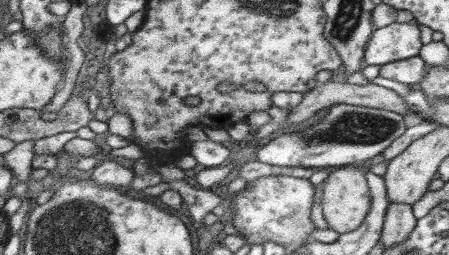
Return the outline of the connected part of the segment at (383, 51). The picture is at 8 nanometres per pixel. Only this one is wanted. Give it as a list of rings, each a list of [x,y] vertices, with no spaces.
[[[416,21],[380,27],[371,33],[363,51],[364,65],[384,65],[418,55],[421,44]]]

